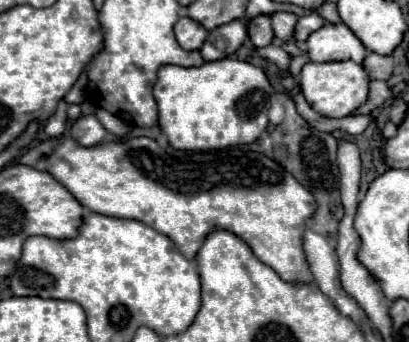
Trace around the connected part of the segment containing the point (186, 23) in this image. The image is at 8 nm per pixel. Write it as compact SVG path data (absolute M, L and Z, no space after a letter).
M185 16L185 18L179 18L179 22L175 24L175 36L177 36L177 42L181 44L181 48L199 50L207 38L207 30L201 24L197 24L195 20Z

